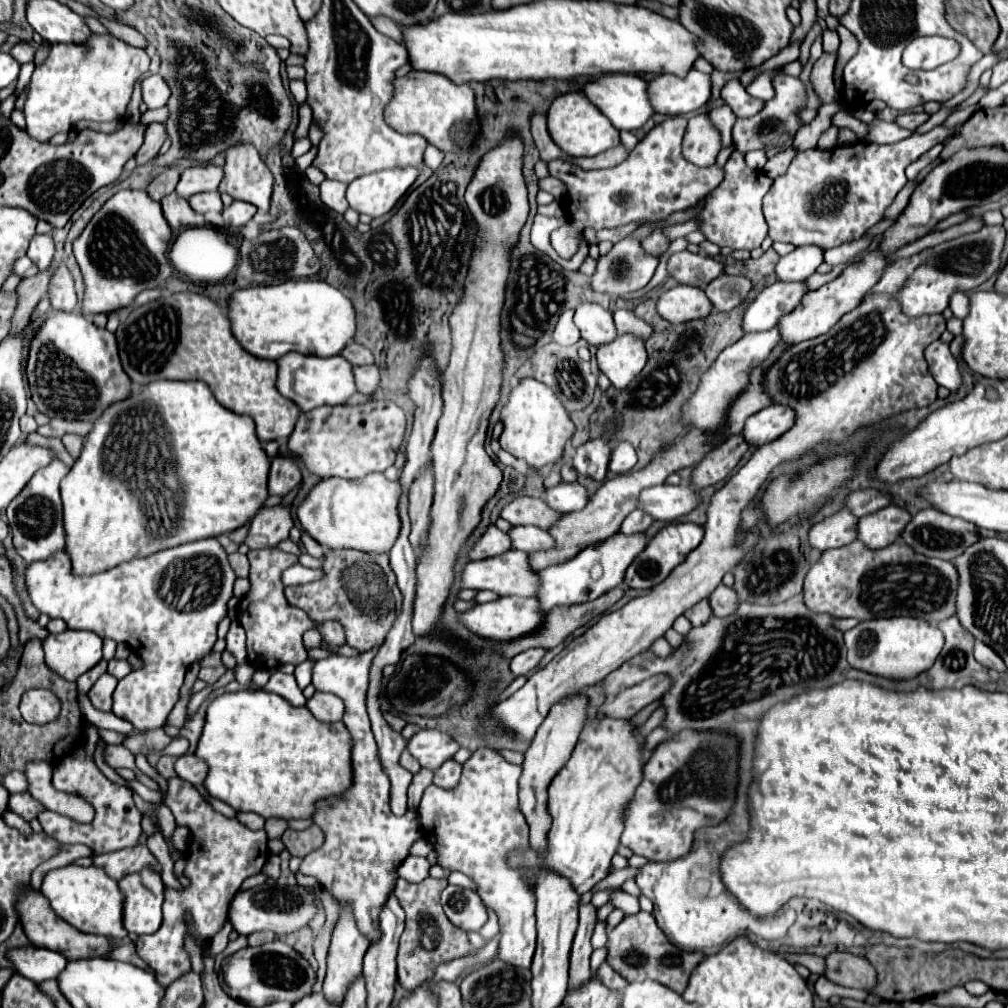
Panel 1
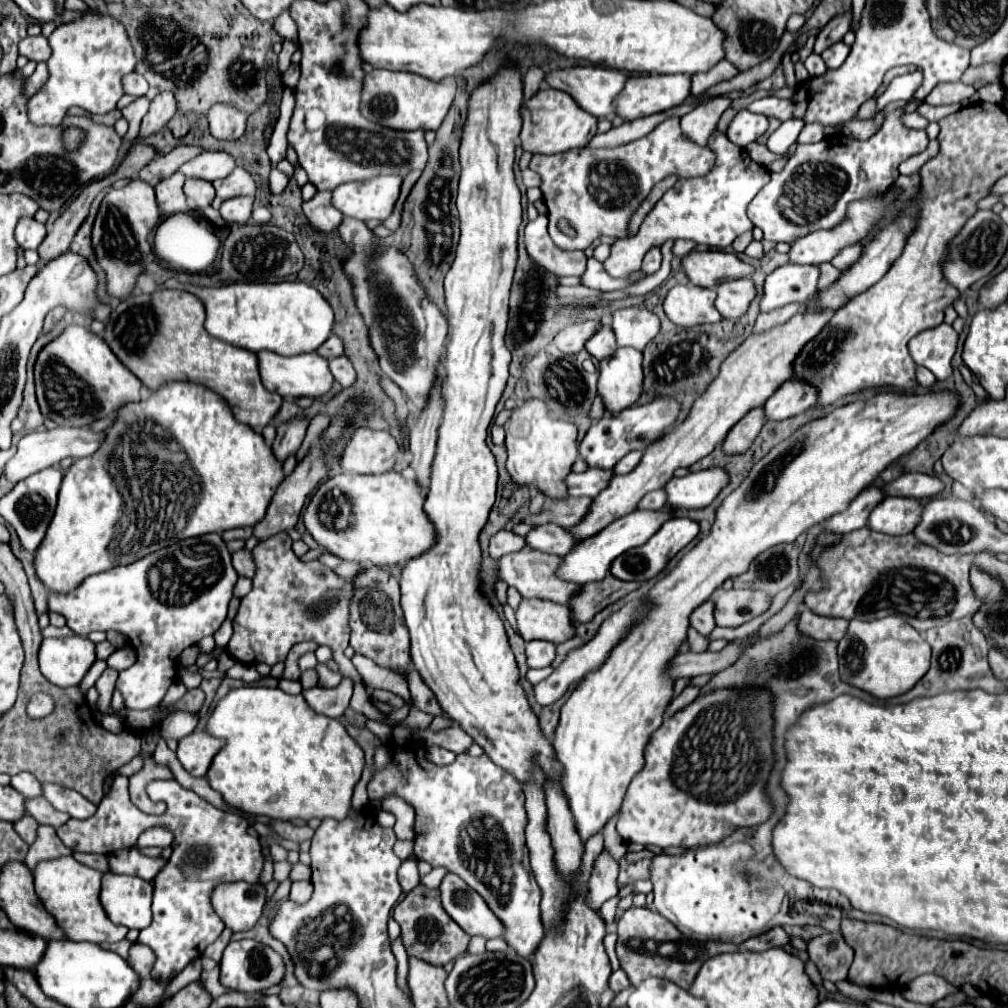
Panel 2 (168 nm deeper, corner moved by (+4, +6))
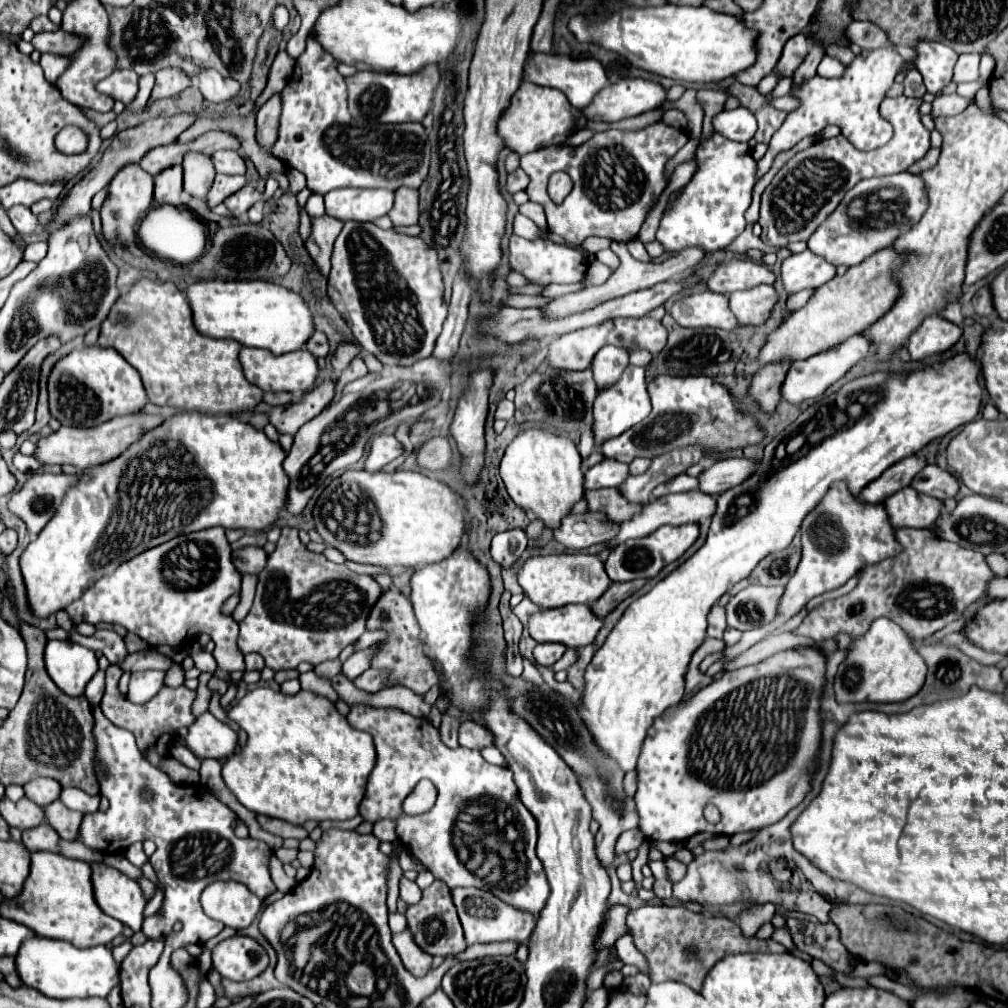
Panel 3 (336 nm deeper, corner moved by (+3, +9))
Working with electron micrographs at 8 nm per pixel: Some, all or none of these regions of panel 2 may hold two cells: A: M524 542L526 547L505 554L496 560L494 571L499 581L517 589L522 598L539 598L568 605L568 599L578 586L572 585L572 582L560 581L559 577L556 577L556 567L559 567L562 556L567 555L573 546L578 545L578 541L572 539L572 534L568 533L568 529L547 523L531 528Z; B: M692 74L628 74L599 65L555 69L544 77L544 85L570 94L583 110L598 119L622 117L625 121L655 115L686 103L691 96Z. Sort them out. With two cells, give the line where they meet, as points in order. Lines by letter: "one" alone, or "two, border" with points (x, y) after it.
A: two, border (526, 547), (532, 547), (561, 557)
B: two, border (629, 74), (621, 93), (616, 99), (616, 115)

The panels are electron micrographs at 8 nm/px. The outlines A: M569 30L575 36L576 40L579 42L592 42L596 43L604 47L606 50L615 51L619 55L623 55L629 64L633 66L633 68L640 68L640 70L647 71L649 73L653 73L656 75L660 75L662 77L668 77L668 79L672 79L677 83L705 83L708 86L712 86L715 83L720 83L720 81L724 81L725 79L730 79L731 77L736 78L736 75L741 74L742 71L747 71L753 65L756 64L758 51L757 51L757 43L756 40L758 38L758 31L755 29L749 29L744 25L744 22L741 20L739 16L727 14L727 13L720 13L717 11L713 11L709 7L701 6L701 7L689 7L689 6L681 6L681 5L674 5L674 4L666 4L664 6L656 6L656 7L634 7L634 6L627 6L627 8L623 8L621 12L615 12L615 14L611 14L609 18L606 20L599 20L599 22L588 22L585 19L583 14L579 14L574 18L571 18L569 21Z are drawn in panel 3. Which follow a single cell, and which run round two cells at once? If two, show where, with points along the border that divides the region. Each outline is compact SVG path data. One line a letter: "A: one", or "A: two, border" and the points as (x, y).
A: one

